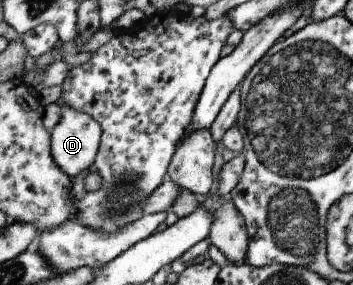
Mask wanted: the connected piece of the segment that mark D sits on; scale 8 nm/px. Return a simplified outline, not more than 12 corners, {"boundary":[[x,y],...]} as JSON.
{"boundary":[[61,98],[49,132],[54,162],[71,179],[95,161],[102,129]]}

